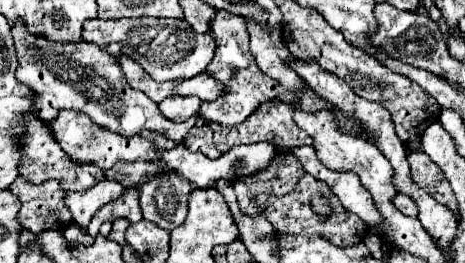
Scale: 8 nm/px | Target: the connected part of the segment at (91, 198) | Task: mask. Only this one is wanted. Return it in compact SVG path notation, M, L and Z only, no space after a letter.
M100 181L98 185L82 191L82 193L66 193L66 205L80 227L88 227L94 213L102 209L106 203L122 197L124 187L116 181Z

